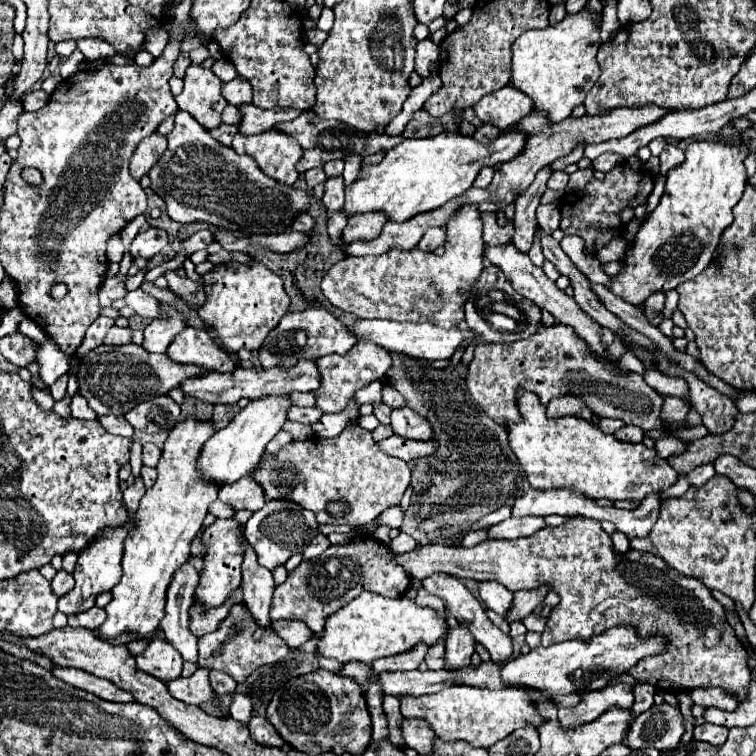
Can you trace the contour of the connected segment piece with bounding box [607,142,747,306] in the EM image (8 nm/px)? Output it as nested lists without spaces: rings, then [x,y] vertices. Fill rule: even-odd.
[[[693,142],[685,150],[685,162],[669,170],[665,192],[653,212],[647,214],[633,244],[621,260],[621,272],[607,286],[629,304],[641,306],[653,292],[669,292],[695,278],[711,262],[721,232],[733,222],[733,206],[741,200],[747,182],[743,160],[745,146]]]

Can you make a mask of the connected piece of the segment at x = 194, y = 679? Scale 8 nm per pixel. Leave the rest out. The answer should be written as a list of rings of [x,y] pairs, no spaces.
[[[197,668],[197,672],[189,678],[177,678],[173,682],[167,682],[167,688],[173,698],[185,702],[185,704],[215,704],[219,706],[219,696],[211,688],[209,682],[209,670],[207,668]]]

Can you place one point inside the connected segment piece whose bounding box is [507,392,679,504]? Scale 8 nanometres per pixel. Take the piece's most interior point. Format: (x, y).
(572, 453)

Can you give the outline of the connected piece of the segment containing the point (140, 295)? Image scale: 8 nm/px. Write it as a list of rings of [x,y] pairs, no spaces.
[[[139,288],[127,292],[123,300],[125,300],[125,306],[129,306],[139,316],[157,318],[157,314],[159,314],[159,302],[155,298],[151,298],[149,294],[145,294],[143,290],[139,290]]]

